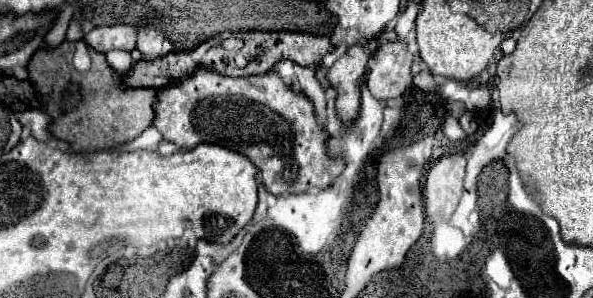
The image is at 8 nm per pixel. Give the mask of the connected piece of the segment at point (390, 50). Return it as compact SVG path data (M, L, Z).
M411 31L407 40L384 42L374 52L374 66L368 72L366 86L378 100L398 98L412 88L412 64L414 52L410 43L416 41Z

